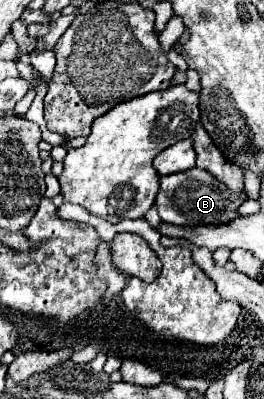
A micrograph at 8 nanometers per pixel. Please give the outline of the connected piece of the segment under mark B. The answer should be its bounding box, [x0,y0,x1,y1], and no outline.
[156,167,248,225]

